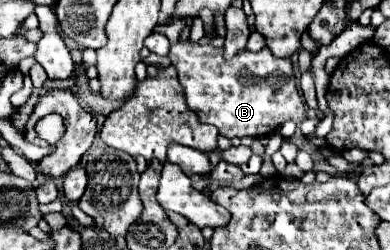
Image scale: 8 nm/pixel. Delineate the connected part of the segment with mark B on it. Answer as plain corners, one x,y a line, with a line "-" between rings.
188,39
174,43
168,57
178,69
178,79
184,87
188,107
202,123
214,125
220,135
228,139
270,135
284,121
292,119
300,125
304,119
306,107
296,87
292,61
274,57
266,47
258,53
238,51
238,55
226,61
222,49

